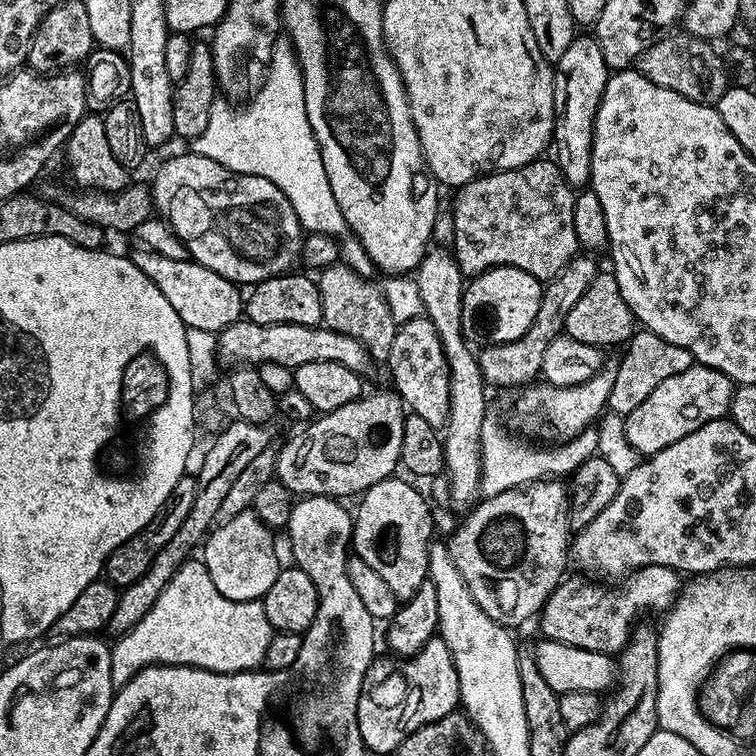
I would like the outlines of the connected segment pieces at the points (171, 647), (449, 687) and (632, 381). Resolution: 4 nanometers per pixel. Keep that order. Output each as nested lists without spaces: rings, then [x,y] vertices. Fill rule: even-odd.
[[[189,558],[176,571],[176,576],[162,590],[158,602],[129,632],[119,637],[117,644],[111,645],[110,674],[113,685],[119,686],[130,682],[134,674],[155,664],[170,666],[190,666],[211,672],[250,672],[259,669],[266,658],[267,647],[270,646],[274,629],[270,626],[270,618],[266,618],[263,600],[247,600],[234,602],[222,594],[218,594],[218,586],[214,586],[210,574],[206,570],[203,559]]]
[[[438,634],[429,638],[417,656],[403,662],[380,659],[373,659],[364,676],[358,698],[358,734],[369,753],[392,754],[414,730],[438,722],[438,718],[446,718],[446,714],[460,708],[458,670],[446,642]]]
[[[640,330],[633,335],[623,349],[624,357],[616,364],[614,386],[610,389],[607,411],[613,412],[617,418],[630,414],[637,406],[642,406],[646,398],[666,378],[674,378],[674,374],[682,374],[694,363],[690,350],[682,350],[682,346],[674,346],[674,342],[666,342],[666,338],[658,338],[658,334]]]

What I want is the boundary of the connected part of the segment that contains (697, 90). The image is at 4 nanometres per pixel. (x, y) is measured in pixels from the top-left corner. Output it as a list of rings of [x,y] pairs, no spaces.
[[[667,34],[660,41],[641,54],[638,70],[647,80],[662,86],[666,90],[674,90],[686,98],[699,104],[716,105],[722,94],[730,86],[730,73],[724,66],[724,57],[707,40],[701,40],[691,34],[676,36]]]

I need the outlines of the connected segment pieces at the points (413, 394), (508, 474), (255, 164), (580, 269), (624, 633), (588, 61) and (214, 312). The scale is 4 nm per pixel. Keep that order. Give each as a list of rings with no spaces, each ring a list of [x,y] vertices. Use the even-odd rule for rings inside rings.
[[[427,316],[405,320],[397,327],[386,367],[392,371],[391,387],[404,401],[407,411],[418,414],[418,418],[430,422],[430,426],[443,429],[450,410],[450,374],[438,330],[434,330]]]
[[[490,410],[485,413],[482,422],[482,438],[480,439],[480,457],[482,458],[483,472],[480,475],[480,492],[483,497],[494,497],[505,493],[508,489],[521,488],[533,484],[540,479],[564,478],[576,471],[582,462],[597,455],[606,458],[614,469],[614,474],[623,478],[630,474],[630,470],[637,468],[641,462],[641,455],[633,448],[619,446],[620,448],[598,448],[600,438],[595,427],[574,436],[563,444],[557,444],[554,448],[540,448],[536,450],[532,446],[522,444],[518,440],[512,440],[506,434],[506,428],[501,418]],[[565,475],[565,476],[564,476]]]
[[[277,39],[268,75],[247,103],[233,106],[227,99],[216,99],[206,130],[191,141],[190,148],[195,155],[210,158],[231,172],[274,182],[274,186],[290,198],[290,206],[294,206],[294,214],[298,214],[305,233],[337,238],[349,235],[346,218],[342,218],[342,210],[338,210],[338,202],[334,202],[334,190],[330,190],[310,118],[306,118],[304,79],[296,61],[296,49],[287,39]]]
[[[592,254],[573,255],[572,259],[551,277],[552,281],[547,281],[538,314],[534,314],[534,322],[530,322],[530,330],[526,330],[526,334],[522,334],[522,338],[514,342],[490,344],[479,349],[480,369],[489,385],[497,384],[500,388],[520,390],[531,385],[541,375],[542,358],[546,355],[546,349],[550,347],[550,342],[554,342],[554,338],[562,335],[566,314],[570,314],[570,309],[577,304],[578,298],[582,298],[582,294],[586,294],[586,288],[598,275],[596,260],[597,257]]]
[[[646,566],[638,568],[623,581],[624,588],[620,586],[608,586],[603,588],[603,583],[592,578],[585,578],[576,574],[576,577],[561,580],[558,587],[552,591],[550,598],[544,603],[544,609],[540,611],[538,623],[540,623],[540,636],[545,640],[557,640],[566,646],[578,646],[582,650],[594,650],[595,652],[606,652],[619,654],[623,652],[628,639],[634,631],[636,619],[649,608],[652,612],[667,613],[668,609],[676,602],[676,597],[682,591],[682,576],[672,568],[666,566]]]
[[[578,34],[570,47],[562,53],[562,58],[554,62],[554,114],[556,115],[556,131],[554,133],[555,163],[559,164],[564,175],[563,183],[569,184],[572,190],[580,190],[592,179],[592,143],[594,142],[594,118],[598,114],[598,106],[602,102],[602,94],[606,90],[606,82],[610,69],[603,60],[602,48],[592,34]]]
[[[136,250],[136,253],[131,253],[130,259],[138,266],[138,270],[142,270],[142,274],[146,274],[146,278],[150,278],[150,282],[154,282],[154,286],[158,286],[158,290],[162,290],[166,302],[170,302],[170,306],[174,306],[174,314],[178,314],[178,318],[182,318],[185,328],[193,333],[219,334],[226,326],[230,326],[235,320],[241,319],[245,315],[246,300],[241,289],[232,281],[222,278],[222,274],[214,274],[214,270],[202,266],[197,260],[165,258],[162,254],[154,254],[147,250]]]

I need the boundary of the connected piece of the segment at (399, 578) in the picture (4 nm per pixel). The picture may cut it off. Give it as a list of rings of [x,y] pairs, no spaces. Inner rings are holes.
[[[389,478],[378,482],[359,497],[360,505],[354,508],[351,551],[389,584],[397,601],[403,602],[409,600],[414,590],[418,590],[418,586],[422,586],[422,582],[428,579],[428,548],[434,543],[434,536],[432,512],[428,509],[427,498],[414,485],[407,484],[412,482],[407,479],[404,479],[405,481],[396,479]]]

